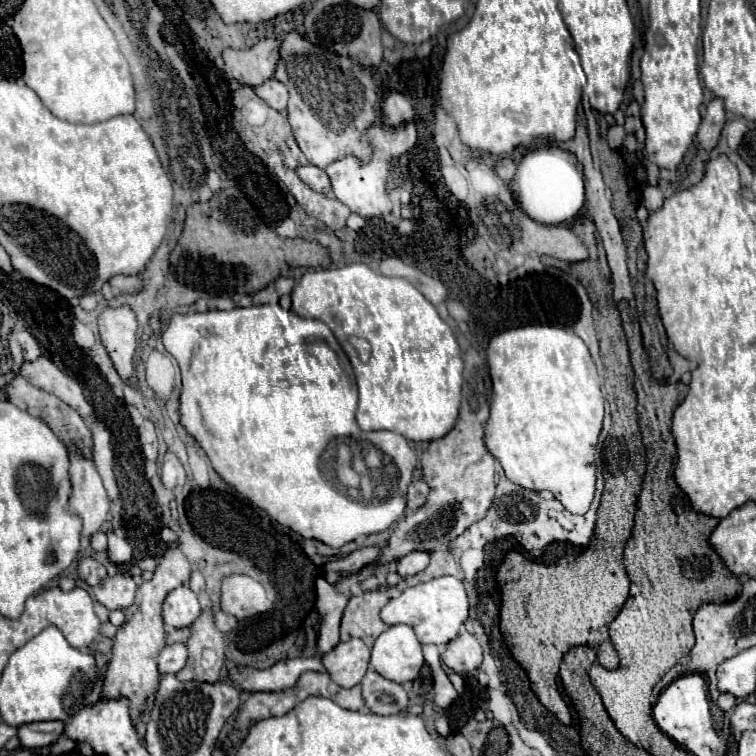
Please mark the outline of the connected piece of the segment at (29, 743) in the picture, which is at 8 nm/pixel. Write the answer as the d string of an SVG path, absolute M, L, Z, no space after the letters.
M42 721L42 723L26 723L18 727L20 745L26 749L42 749L48 747L62 735L62 721Z

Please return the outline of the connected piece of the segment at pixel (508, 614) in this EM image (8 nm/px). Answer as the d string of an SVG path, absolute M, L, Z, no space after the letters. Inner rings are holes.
M604 473L604 493L598 507L596 529L590 545L574 563L546 565L518 551L509 551L498 569L502 589L500 631L512 657L524 667L538 701L552 711L562 725L570 725L570 709L556 687L562 655L570 647L588 645L596 649L598 663L606 669L618 669L618 655L608 635L608 623L614 621L628 599L630 579L626 575L622 553L632 535L636 499L642 477L624 477L624 473Z

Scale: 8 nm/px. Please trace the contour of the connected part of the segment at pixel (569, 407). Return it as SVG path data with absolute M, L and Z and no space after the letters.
M526 325L492 337L486 357L492 377L492 403L486 425L488 451L500 461L508 481L532 491L548 489L566 511L584 515L594 499L594 449L604 417L600 375L586 343L576 333L568 333L568 329L556 325Z

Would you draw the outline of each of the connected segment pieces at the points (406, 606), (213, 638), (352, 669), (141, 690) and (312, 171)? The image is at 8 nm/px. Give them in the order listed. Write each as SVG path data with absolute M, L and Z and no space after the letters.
M436 577L428 583L420 583L416 587L408 587L400 593L400 597L390 599L384 609L380 609L380 619L386 625L410 625L418 637L420 643L434 643L434 645L446 645L452 641L460 627L464 625L468 617L468 597L464 591L464 585L456 577Z
M210 607L192 623L192 635L188 639L188 661L182 671L176 673L180 681L206 681L216 683L224 665L224 637L214 625Z
M360 639L338 643L332 651L322 655L322 663L330 673L332 681L346 689L362 681L368 669L368 661L370 661L370 647Z
M172 547L164 553L158 569L154 571L154 577L150 581L144 581L138 587L136 593L136 601L134 605L124 611L126 615L126 623L118 629L116 637L114 637L114 649L112 649L112 659L110 659L110 667L104 679L104 689L102 689L102 697L108 699L118 699L118 695L124 695L132 701L132 717L138 723L140 721L140 713L142 713L142 705L146 703L146 699L150 695L156 693L158 689L158 681L160 681L160 673L156 667L156 657L160 653L160 649L164 649L166 645L166 633L164 633L164 623L162 623L162 603L166 599L166 595L188 583L190 579L190 563L184 557L184 553L178 547Z
M304 165L304 167L298 167L298 177L310 189L314 189L318 193L324 193L324 195L330 193L330 179L328 179L328 175L322 169L318 169L314 165Z

